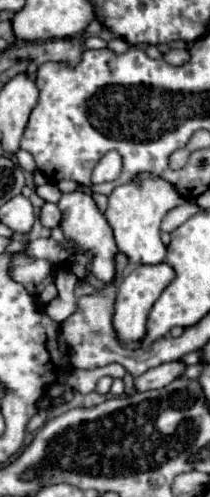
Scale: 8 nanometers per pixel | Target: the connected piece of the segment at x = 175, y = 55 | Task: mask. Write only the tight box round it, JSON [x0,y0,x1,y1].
[163,49,189,65]

